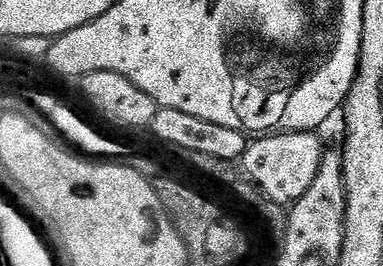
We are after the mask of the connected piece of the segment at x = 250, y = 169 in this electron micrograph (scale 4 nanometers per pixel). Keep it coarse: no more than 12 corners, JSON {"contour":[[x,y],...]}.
{"contour":[[315,132],[257,136],[244,170],[271,201],[306,195],[326,149]]}

